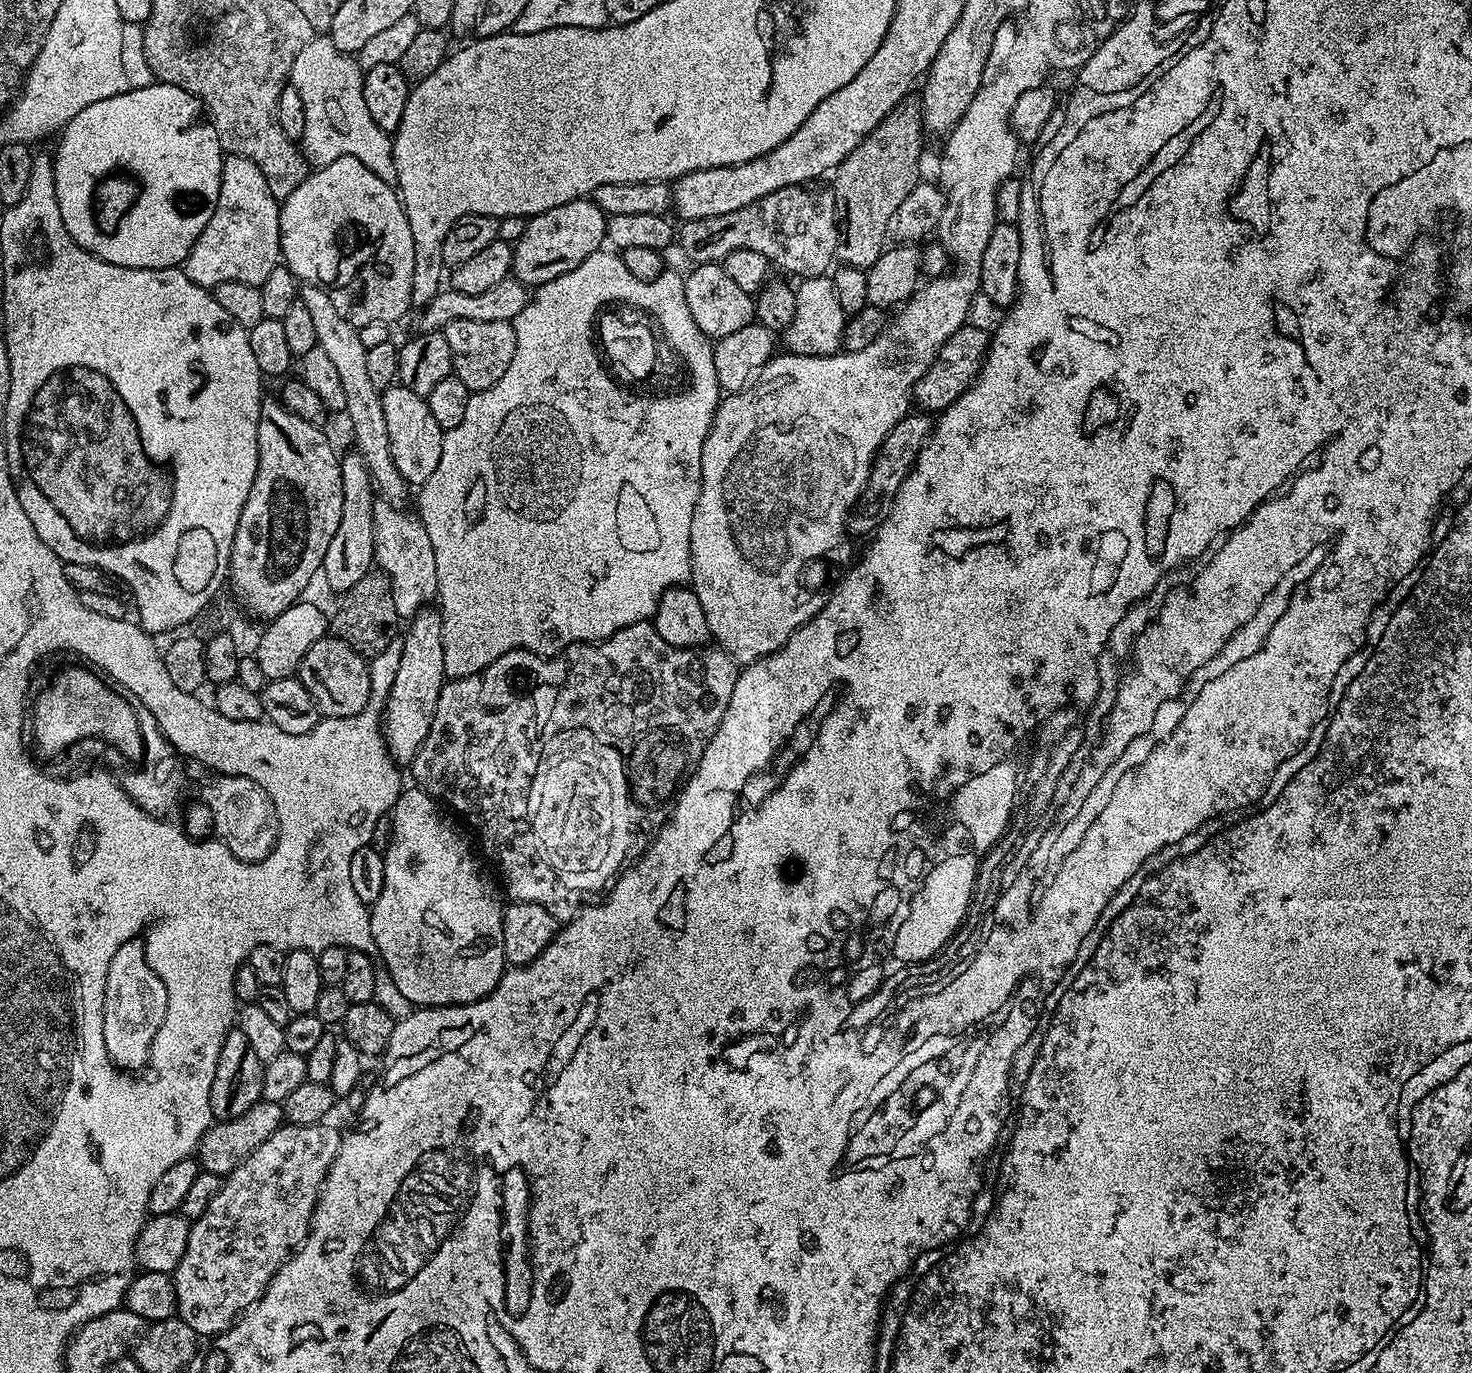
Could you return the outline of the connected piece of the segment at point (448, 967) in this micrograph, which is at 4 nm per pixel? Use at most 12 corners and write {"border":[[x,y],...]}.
{"border":[[401,791],[370,906],[413,1006],[506,971],[501,889],[469,833]]}

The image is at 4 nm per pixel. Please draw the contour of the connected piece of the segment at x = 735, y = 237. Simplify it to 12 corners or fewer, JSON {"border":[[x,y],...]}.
{"border":[[786,186],[731,214],[685,220],[693,265],[758,250],[825,275],[842,229],[832,189]]}

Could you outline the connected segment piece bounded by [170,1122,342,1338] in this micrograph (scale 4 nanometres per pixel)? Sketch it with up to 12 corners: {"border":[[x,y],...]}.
{"border":[[285,1123],[223,1177],[170,1277],[215,1338],[307,1233],[340,1145]]}

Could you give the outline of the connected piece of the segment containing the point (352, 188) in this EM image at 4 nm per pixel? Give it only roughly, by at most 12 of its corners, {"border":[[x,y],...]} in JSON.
{"border":[[358,158],[280,204],[280,254],[355,328],[407,314],[414,234]]}

